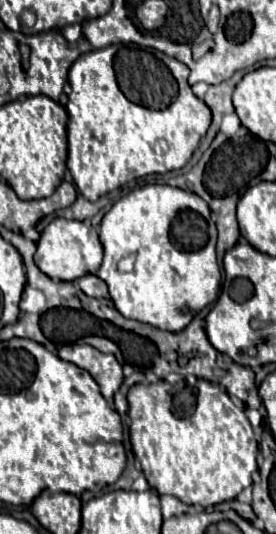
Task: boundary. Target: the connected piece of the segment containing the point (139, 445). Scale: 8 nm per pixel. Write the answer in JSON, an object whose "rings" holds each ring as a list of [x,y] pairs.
{"rings":[[[195,379],[193,389],[177,387],[167,381],[133,385],[127,401],[131,417],[131,447],[153,491],[161,495],[173,495],[187,505],[209,507],[235,499],[245,487],[251,485],[251,475],[257,469],[259,445],[255,441],[249,419],[245,417],[245,411],[229,399],[227,391],[221,385],[209,383],[205,379]]]}

